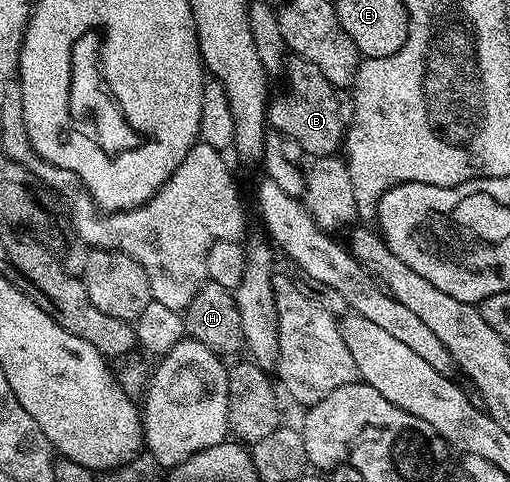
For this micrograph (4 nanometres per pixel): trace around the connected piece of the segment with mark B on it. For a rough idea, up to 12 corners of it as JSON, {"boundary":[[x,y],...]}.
{"boundary":[[291,57],[268,122],[304,153],[343,145],[339,91]]}

